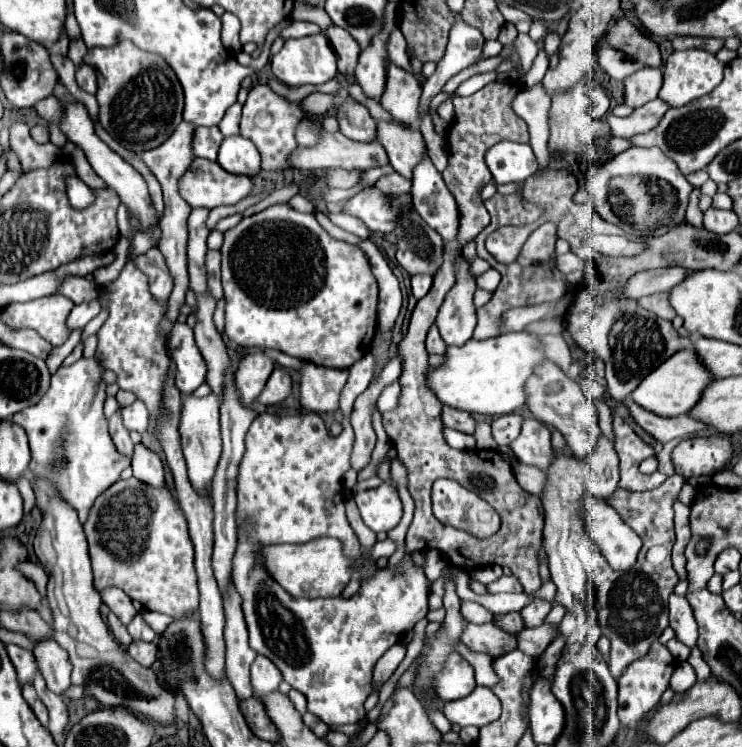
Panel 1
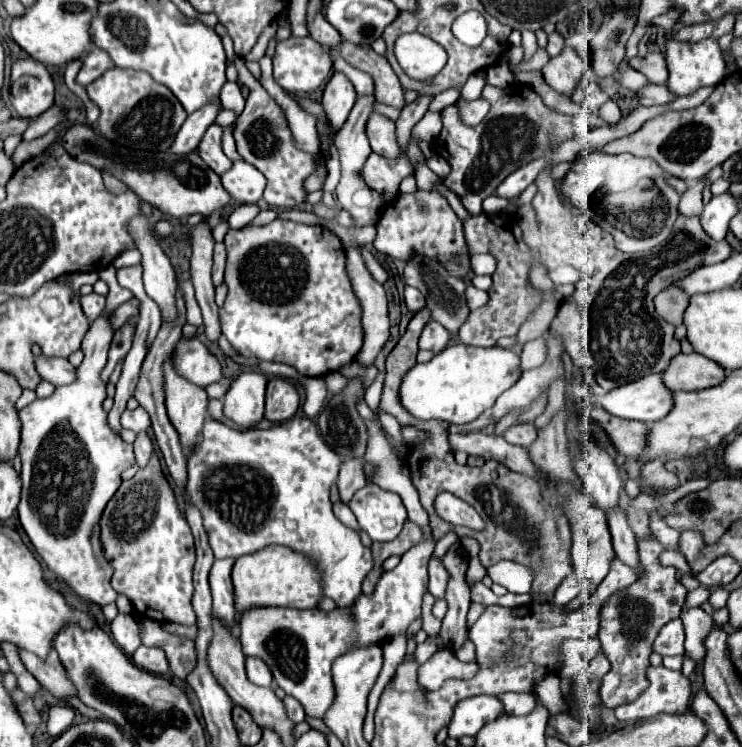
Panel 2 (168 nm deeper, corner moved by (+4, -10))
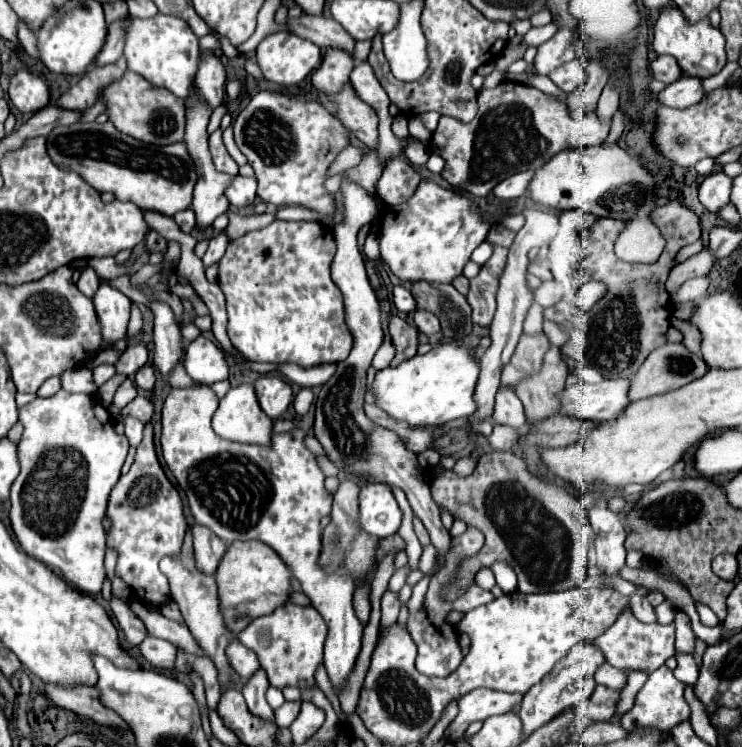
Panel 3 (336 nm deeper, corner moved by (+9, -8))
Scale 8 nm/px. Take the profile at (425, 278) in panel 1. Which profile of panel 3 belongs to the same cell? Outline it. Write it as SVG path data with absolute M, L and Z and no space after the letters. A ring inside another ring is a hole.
M396 286L394 288L394 306L400 310L400 312L412 312L416 308L416 302L414 302L414 296L408 288L404 286Z

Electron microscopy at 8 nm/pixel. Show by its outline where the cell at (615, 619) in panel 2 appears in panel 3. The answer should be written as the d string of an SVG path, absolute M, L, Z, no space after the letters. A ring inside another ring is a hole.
M597 685L594 694L588 700L588 716L590 720L604 722L614 716L620 700L620 690L611 690L603 685Z

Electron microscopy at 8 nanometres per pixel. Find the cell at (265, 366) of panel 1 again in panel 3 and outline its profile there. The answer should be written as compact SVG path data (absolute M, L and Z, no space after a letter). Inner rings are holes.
M252 384L230 388L212 418L214 432L242 444L270 444L272 420L262 412Z

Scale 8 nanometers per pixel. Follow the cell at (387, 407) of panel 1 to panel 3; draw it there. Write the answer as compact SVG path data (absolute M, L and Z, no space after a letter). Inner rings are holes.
M282 364L280 366L280 372L288 380L292 380L292 382L304 386L304 388L308 388L308 386L314 388L314 386L326 384L328 378L334 374L334 370L336 370L334 364L320 364L320 366L314 366L314 368L300 368L300 366L294 366L294 364Z

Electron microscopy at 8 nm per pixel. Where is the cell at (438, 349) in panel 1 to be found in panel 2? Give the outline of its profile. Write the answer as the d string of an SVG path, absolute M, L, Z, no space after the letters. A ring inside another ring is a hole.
M429 320L427 326L423 328L421 338L419 338L419 348L421 350L431 350L431 352L437 354L437 352L441 352L447 346L449 338L451 338L451 334L449 334L447 328L443 328L435 320Z

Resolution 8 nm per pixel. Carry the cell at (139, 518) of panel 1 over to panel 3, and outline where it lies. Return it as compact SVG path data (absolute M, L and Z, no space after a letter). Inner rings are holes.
M146 424L144 428L144 440L138 446L136 460L130 472L120 476L114 490L110 492L106 516L110 520L106 542L108 548L116 550L118 554L116 576L128 584L128 588L134 592L136 598L140 598L140 602L144 602L146 596L148 608L166 606L170 602L170 586L168 586L168 578L160 572L158 562L164 556L172 556L174 560L180 558L188 524L184 520L180 494L168 482L156 458L150 424Z

